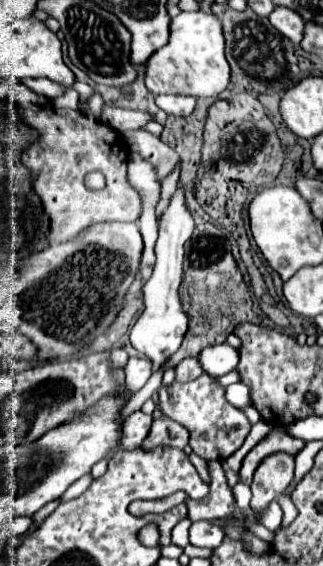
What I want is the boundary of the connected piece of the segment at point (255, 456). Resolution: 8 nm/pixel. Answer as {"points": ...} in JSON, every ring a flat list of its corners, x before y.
{"points":[[272,430,266,438,262,438,262,442,258,442,244,458,242,462,242,468,240,468,240,474,242,474,242,480,246,484,252,482,252,472,256,470,258,462,262,462,262,458,266,458,268,454,274,454,274,452,288,452,288,454,298,454,302,448,306,446,304,440,300,438,294,438,290,436,286,430]]}

